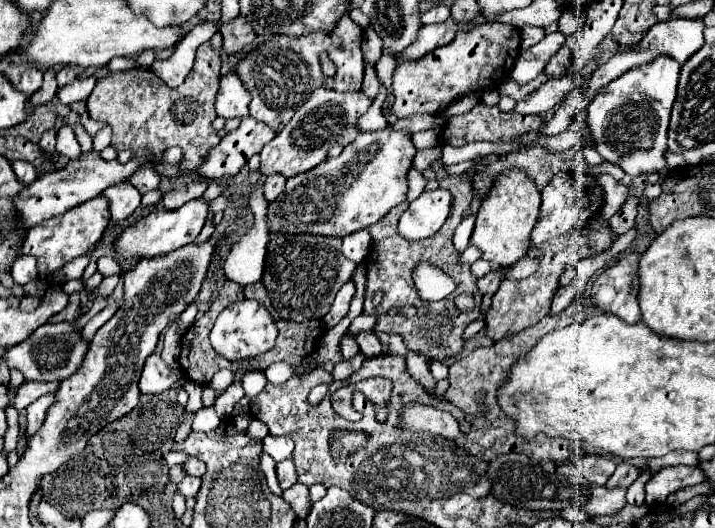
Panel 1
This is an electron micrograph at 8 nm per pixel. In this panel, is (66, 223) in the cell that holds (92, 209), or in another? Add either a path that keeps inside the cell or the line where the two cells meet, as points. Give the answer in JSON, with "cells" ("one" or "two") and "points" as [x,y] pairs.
{"cells":"one","points":[[66,222]]}

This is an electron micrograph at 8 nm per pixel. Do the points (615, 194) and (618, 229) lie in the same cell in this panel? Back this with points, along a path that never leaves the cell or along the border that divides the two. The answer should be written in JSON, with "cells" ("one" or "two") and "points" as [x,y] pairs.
{"cells":"two","points":[[607,222],[623,207],[623,204],[625,204],[625,202],[628,200],[628,197],[632,193]]}

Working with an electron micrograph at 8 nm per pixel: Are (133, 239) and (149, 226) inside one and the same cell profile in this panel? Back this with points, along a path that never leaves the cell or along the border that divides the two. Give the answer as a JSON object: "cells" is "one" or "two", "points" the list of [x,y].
{"cells":"one","points":[[140,234]]}

